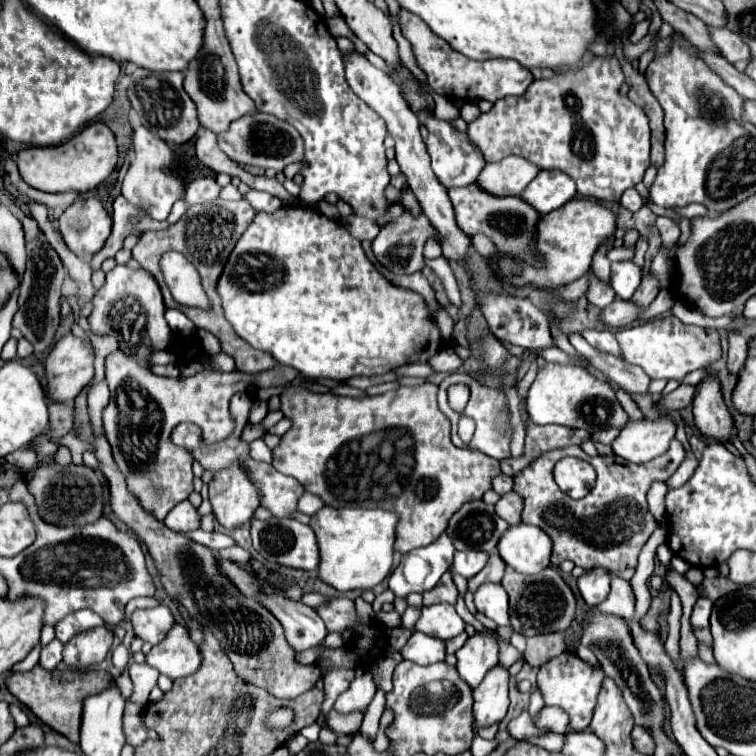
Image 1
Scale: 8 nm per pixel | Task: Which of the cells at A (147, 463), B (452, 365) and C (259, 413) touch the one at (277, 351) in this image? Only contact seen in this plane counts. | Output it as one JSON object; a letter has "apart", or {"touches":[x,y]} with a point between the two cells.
{"A":{"touches":[290,367]},"B":{"touches":[435,355]},"C":"apart"}

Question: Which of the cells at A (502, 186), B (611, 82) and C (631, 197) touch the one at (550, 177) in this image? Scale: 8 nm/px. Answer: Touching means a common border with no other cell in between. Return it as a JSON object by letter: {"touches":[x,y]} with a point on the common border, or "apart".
{"A":{"touches":[529,183]},"B":{"touches":[564,173]},"C":"apart"}

